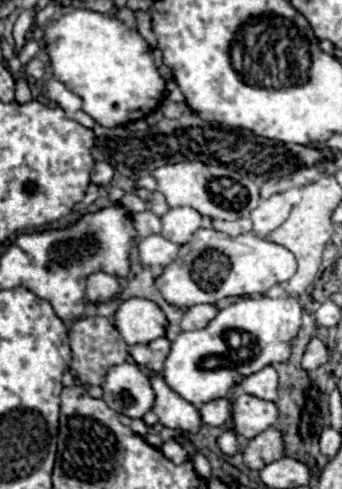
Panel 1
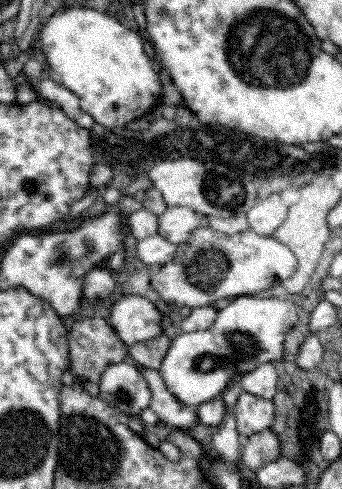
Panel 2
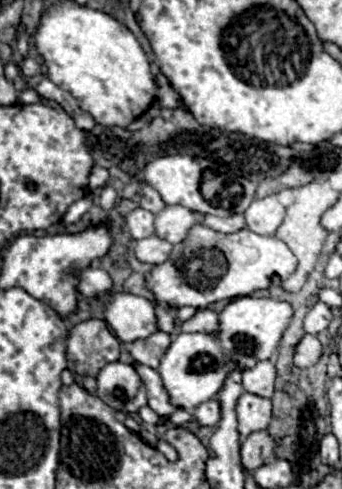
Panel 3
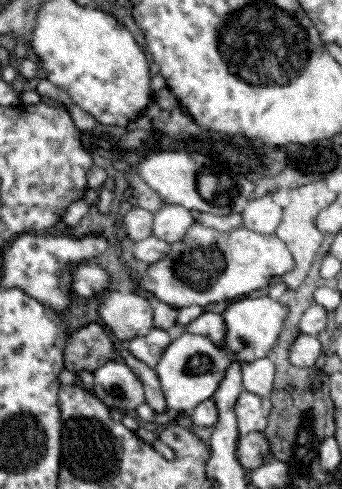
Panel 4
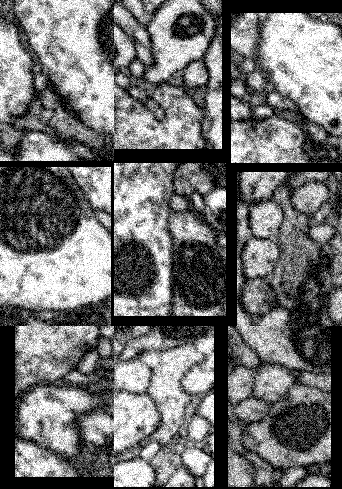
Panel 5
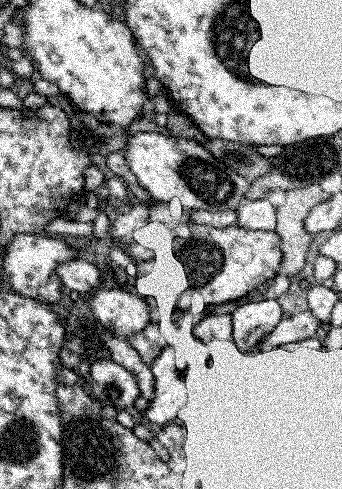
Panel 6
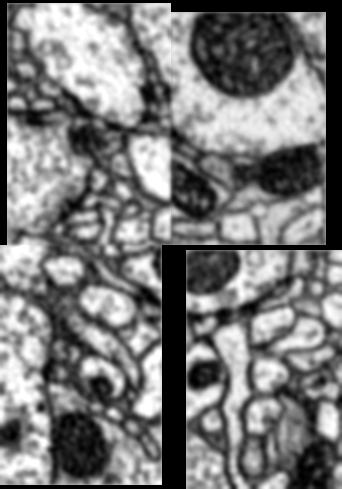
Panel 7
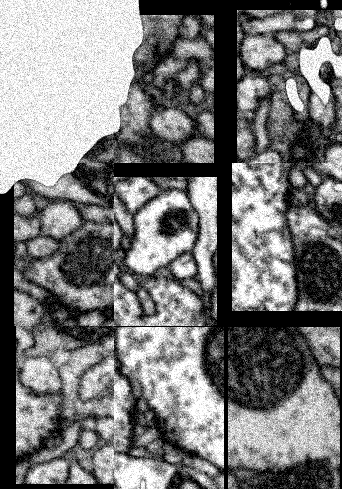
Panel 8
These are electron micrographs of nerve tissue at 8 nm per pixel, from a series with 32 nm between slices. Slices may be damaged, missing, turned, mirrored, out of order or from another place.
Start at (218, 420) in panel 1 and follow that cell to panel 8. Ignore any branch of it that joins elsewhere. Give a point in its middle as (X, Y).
(185, 267)

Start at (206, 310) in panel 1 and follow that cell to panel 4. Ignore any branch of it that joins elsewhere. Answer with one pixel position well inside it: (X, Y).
(210, 324)

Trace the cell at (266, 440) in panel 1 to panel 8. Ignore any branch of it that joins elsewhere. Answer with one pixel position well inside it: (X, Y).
(242, 140)

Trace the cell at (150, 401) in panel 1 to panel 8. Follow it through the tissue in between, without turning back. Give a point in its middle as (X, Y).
(338, 204)

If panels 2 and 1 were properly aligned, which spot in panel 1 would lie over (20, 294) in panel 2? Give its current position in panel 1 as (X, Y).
(20, 294)

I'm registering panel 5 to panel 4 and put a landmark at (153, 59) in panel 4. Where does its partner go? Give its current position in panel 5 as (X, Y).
(39, 56)

